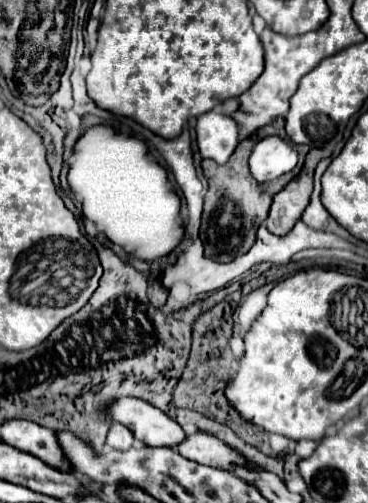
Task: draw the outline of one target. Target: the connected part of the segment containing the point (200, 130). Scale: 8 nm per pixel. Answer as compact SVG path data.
M208 111L198 117L196 141L200 155L216 161L218 165L224 165L230 159L238 145L238 135L238 123L220 111Z

